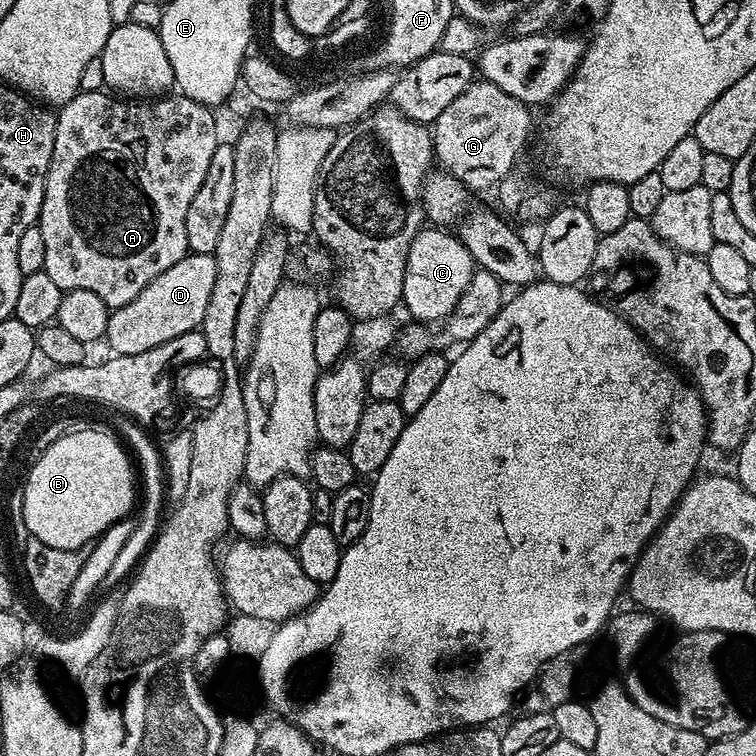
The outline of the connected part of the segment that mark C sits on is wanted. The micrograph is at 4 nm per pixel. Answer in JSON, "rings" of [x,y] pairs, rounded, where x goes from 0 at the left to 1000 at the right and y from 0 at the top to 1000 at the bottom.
{"rings":[[[562,299],[554,310],[545,316],[545,324],[537,341],[537,368],[532,373],[532,389],[534,390],[533,406],[540,406],[540,413],[550,426],[586,426],[598,417],[598,411],[606,405],[616,378],[622,378],[622,368],[627,358],[627,345],[622,331],[608,319],[607,311],[595,308],[582,299]]]}

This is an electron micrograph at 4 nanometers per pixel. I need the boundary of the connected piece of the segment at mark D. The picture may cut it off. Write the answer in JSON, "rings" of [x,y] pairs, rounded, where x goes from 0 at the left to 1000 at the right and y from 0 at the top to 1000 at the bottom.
{"rings":[[[255,333],[242,339],[225,352],[225,357],[214,357],[214,362],[209,362],[177,399],[147,409],[138,438],[140,455],[156,471],[188,468],[188,463],[204,463],[204,458],[214,458],[214,452],[225,452],[225,447],[261,438],[276,403],[278,389],[283,388],[287,365],[288,352],[282,337]]]}

